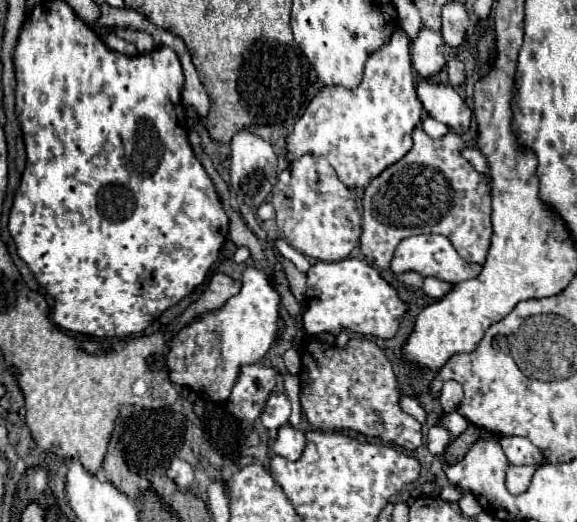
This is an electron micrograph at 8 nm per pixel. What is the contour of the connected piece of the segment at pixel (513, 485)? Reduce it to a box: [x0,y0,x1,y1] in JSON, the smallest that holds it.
[505,465,541,495]

